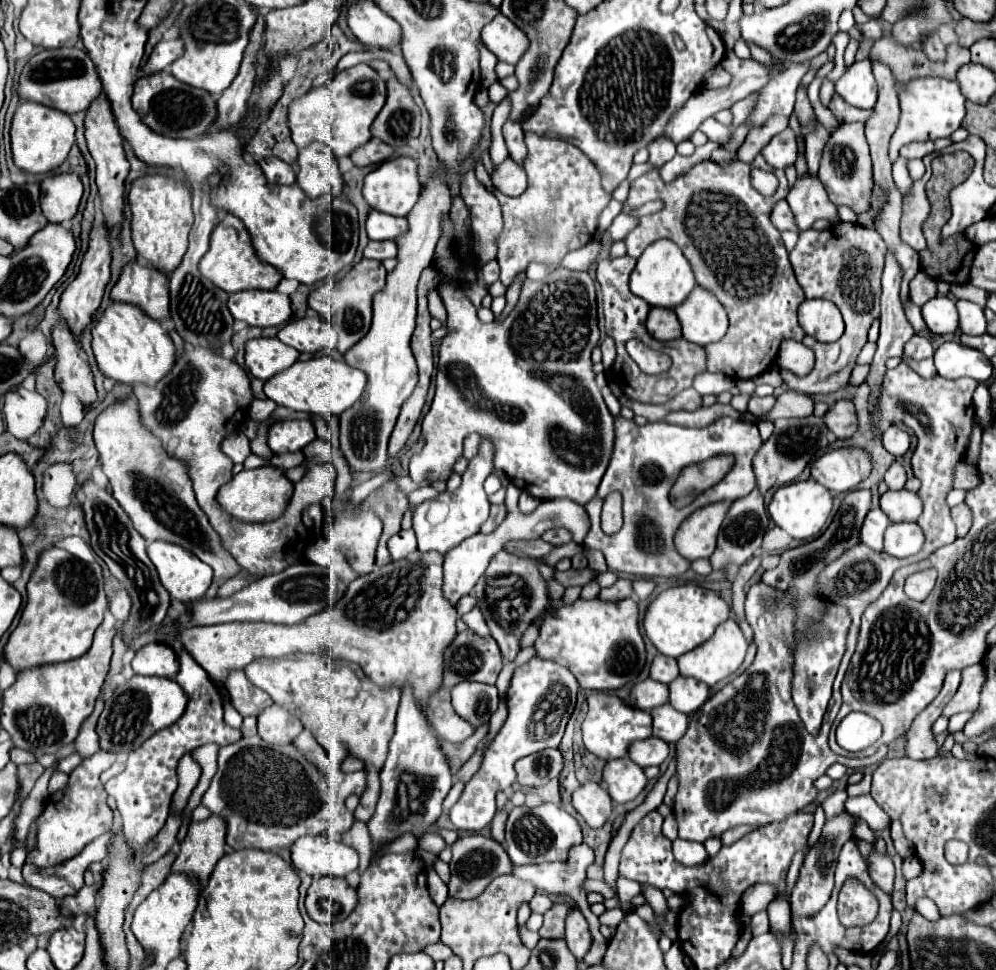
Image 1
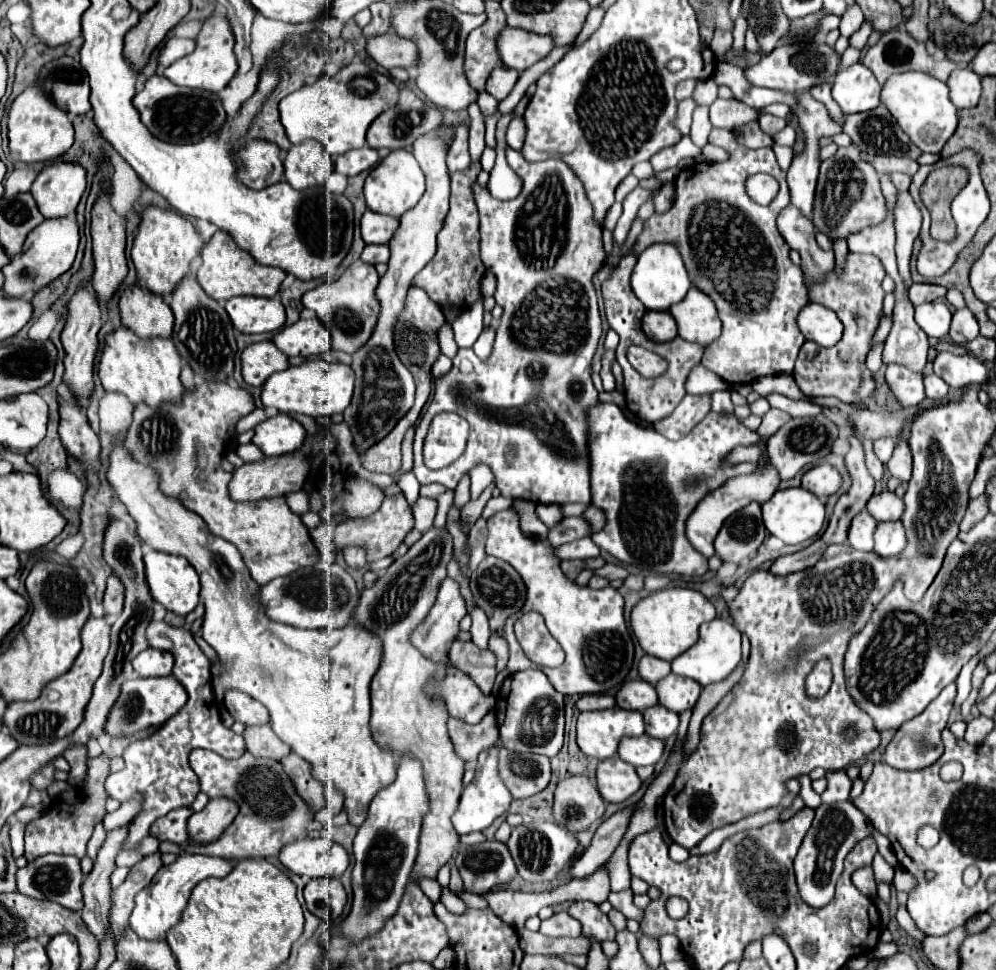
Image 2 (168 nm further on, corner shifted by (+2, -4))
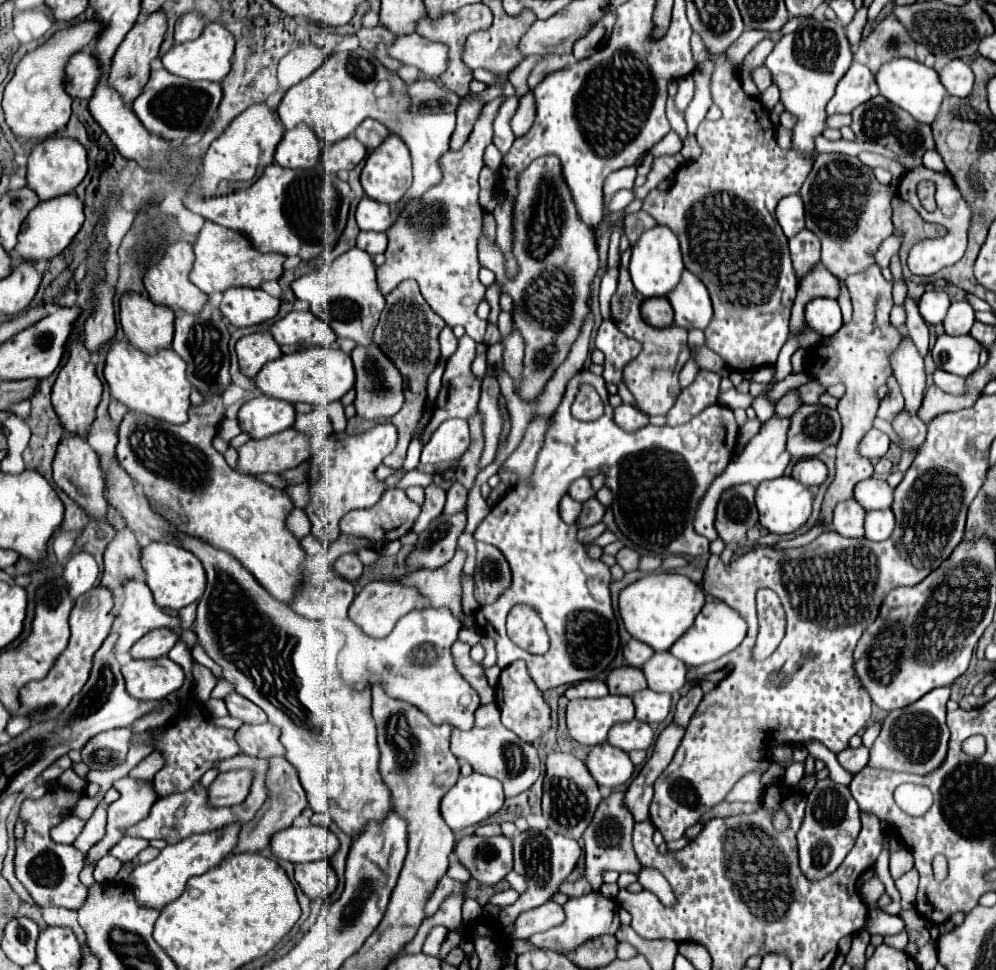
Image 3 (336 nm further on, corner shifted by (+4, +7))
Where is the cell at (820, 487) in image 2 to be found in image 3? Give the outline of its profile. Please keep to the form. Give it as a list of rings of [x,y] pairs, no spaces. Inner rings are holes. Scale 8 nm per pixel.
[[[807,458],[807,460],[799,460],[795,466],[793,466],[793,472],[791,476],[809,486],[809,488],[817,488],[821,486],[825,480],[827,480],[827,466],[819,460],[819,458]]]

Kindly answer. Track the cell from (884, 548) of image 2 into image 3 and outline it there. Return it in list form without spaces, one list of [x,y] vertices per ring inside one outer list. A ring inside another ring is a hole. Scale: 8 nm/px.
[[[889,508],[867,512],[867,516],[865,516],[865,538],[873,540],[873,542],[887,540],[891,536],[893,528],[895,528],[895,518],[893,518],[893,512]]]

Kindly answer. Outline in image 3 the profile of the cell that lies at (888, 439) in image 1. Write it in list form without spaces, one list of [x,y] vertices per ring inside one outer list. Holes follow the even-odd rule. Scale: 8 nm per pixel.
[[[871,428],[863,440],[859,442],[859,454],[863,458],[869,458],[869,460],[879,460],[885,456],[885,452],[889,450],[889,436],[879,432],[877,428]]]

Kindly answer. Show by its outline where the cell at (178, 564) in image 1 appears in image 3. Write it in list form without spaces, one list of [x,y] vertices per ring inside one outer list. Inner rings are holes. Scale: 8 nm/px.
[[[153,542],[143,548],[141,556],[141,566],[147,572],[147,586],[153,592],[155,604],[159,608],[169,608],[169,610],[181,610],[183,606],[189,606],[191,602],[199,600],[203,590],[205,590],[205,570],[199,558],[191,554],[189,550],[177,546],[177,544],[163,544],[163,542]]]

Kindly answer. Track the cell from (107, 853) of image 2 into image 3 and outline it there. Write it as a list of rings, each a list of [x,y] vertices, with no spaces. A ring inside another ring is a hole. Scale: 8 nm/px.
[[[125,776],[125,778],[117,780],[113,786],[121,792],[121,798],[107,808],[107,812],[109,812],[107,834],[87,854],[87,860],[91,864],[97,864],[97,860],[109,852],[109,848],[123,836],[123,830],[127,826],[133,826],[135,822],[143,820],[149,814],[149,808],[153,806],[153,802],[157,800],[157,792],[153,790],[151,780],[141,782],[131,776]]]

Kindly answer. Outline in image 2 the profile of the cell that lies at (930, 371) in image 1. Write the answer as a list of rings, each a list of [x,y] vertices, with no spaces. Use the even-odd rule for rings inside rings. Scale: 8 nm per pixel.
[[[927,373],[923,377],[923,381],[925,381],[925,393],[929,399],[941,399],[949,393],[949,385],[941,377],[937,377],[935,373]]]

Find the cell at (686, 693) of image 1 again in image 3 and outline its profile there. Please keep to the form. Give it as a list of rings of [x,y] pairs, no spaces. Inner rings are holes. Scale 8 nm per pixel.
[[[655,652],[653,658],[641,666],[641,670],[647,678],[647,686],[655,692],[673,694],[685,684],[687,666],[671,652]]]

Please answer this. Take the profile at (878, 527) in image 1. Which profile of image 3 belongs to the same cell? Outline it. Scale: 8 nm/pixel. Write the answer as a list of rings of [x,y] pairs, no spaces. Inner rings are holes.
[[[849,498],[839,502],[833,510],[833,530],[845,538],[863,538],[863,520],[865,510],[857,500]]]

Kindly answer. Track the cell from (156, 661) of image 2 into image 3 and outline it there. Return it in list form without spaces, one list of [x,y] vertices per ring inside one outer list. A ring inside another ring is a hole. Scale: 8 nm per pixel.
[[[155,628],[147,632],[139,642],[133,644],[131,656],[133,658],[161,658],[167,656],[169,650],[177,644],[179,632],[171,628]]]

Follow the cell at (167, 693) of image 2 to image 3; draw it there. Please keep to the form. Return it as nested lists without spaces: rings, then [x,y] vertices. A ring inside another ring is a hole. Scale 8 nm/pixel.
[[[155,658],[155,660],[131,660],[121,668],[121,674],[127,684],[127,692],[139,700],[163,700],[167,694],[179,690],[185,682],[185,672],[171,658]]]

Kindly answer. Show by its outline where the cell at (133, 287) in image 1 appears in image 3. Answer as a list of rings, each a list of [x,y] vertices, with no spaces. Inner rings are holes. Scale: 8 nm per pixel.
[[[127,292],[121,298],[121,328],[131,346],[145,354],[155,354],[161,348],[169,348],[173,340],[175,314],[145,300],[141,294]]]

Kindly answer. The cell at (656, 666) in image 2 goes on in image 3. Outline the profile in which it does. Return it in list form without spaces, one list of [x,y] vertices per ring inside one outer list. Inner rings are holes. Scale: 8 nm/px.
[[[631,638],[631,640],[625,644],[625,648],[623,648],[623,656],[625,656],[625,660],[627,660],[629,666],[639,668],[639,666],[643,666],[643,664],[653,656],[653,650],[651,650],[647,644]]]

